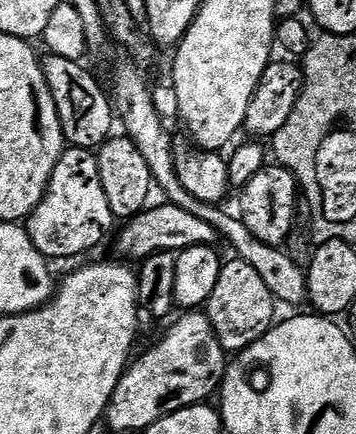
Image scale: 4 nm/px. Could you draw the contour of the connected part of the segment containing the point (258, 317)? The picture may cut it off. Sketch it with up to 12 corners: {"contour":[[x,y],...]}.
{"contour":[[224,262],[205,314],[223,350],[271,330],[277,300],[257,270]]}

